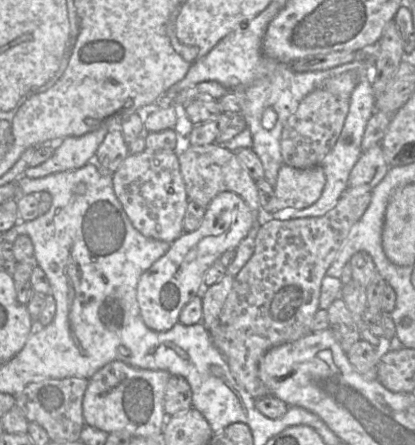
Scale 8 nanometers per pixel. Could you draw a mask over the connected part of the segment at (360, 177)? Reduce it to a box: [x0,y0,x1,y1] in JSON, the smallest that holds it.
[348,144,389,189]

